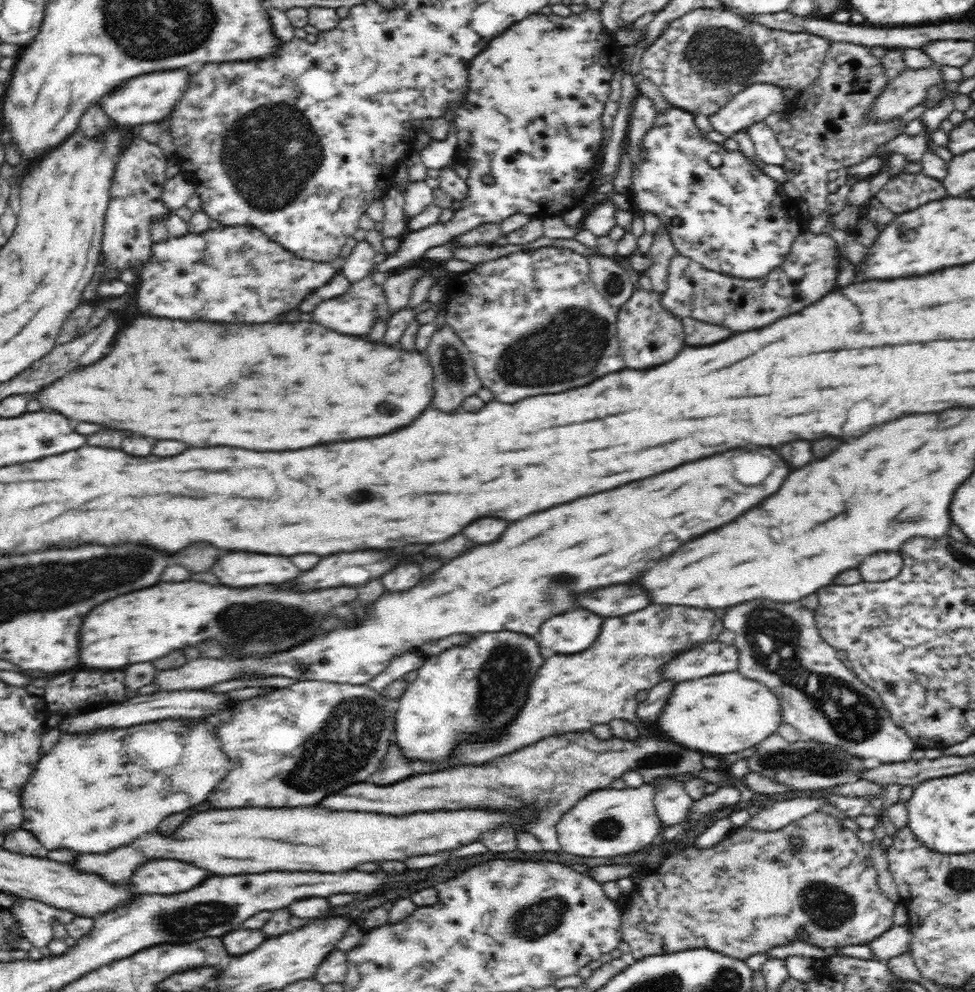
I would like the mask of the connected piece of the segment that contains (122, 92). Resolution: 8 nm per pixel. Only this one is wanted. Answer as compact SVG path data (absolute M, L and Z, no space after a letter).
M186 68L144 74L140 78L132 78L128 82L124 82L124 86L120 86L114 92L108 92L101 98L99 104L114 123L122 126L133 127L138 124L158 122L158 120L164 120L166 116L170 116L178 102L182 100L184 92L190 86L190 76L192 73L188 72Z

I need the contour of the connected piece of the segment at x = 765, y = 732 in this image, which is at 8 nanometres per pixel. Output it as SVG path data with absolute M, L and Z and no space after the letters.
M734 671L675 684L654 726L660 735L672 742L722 758L755 744L760 745L782 723L780 699L763 684Z

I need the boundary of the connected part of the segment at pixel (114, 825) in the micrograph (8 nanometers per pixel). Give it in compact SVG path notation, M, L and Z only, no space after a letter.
M169 719L159 722L148 722L136 726L128 726L128 728L116 729L116 728L94 728L94 730L88 730L88 732L78 733L62 733L57 741L47 746L47 749L40 758L32 778L26 782L26 786L23 786L24 798L22 798L22 804L24 804L24 828L34 832L40 842L48 848L48 850L56 850L56 848L72 848L76 852L82 852L82 854L106 854L106 852L112 852L116 848L124 848L124 846L130 846L132 842L136 842L138 838L146 836L146 834L152 834L158 830L158 824L166 818L166 816L172 816L172 814L180 814L200 802L206 802L210 792L228 776L230 768L232 768L232 761L226 754L226 751L222 749L222 741L220 737L216 735L218 727L206 722L204 719L200 719L198 722L183 722L182 719Z

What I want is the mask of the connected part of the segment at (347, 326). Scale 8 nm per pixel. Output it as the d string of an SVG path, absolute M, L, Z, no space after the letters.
M372 274L362 280L350 283L348 290L345 290L342 296L328 300L314 310L316 322L332 328L334 332L348 334L348 336L366 336L370 332L370 328L378 322L378 318L387 322L392 315L383 285L372 280Z

